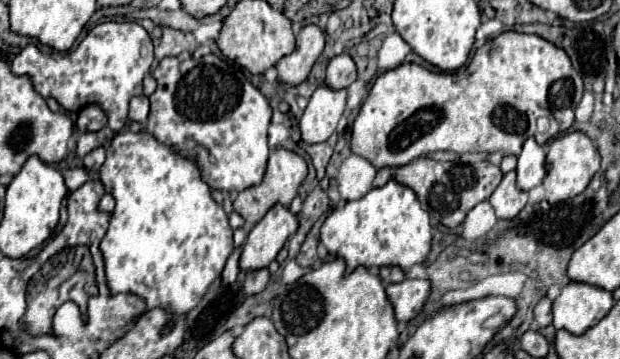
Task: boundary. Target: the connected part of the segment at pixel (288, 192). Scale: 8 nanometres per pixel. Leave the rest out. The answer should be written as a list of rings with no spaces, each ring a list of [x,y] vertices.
[[[277,148],[271,152],[269,156],[269,164],[267,164],[267,172],[265,172],[265,178],[259,186],[253,186],[253,188],[247,188],[243,192],[239,192],[233,200],[233,206],[235,206],[235,212],[239,212],[245,222],[249,226],[255,226],[271,206],[275,204],[283,204],[283,206],[289,206],[293,202],[293,198],[297,196],[299,192],[299,186],[305,182],[307,178],[307,162],[291,152],[291,150],[285,150],[285,148]]]

